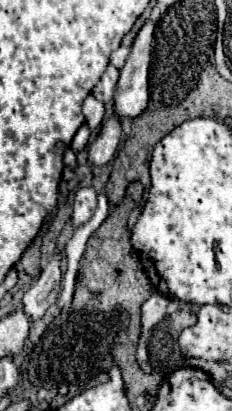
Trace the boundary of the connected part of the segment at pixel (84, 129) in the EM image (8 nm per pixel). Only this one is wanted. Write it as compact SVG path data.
M82 124L80 126L80 130L76 132L76 136L74 136L74 140L72 140L72 150L74 152L80 152L80 150L84 150L86 148L86 144L88 144L88 138L90 138L90 128L88 128L88 124Z

